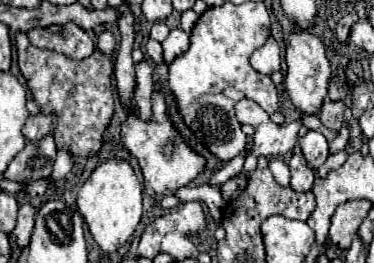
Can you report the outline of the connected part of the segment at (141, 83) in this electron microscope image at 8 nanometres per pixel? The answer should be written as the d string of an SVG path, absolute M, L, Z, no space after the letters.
M153 61L137 63L135 71L137 71L137 87L135 87L137 111L139 111L139 117L143 121L149 121L153 117L153 113L151 113L151 93L153 93L151 71L153 71Z

